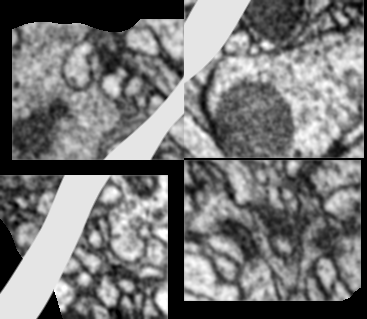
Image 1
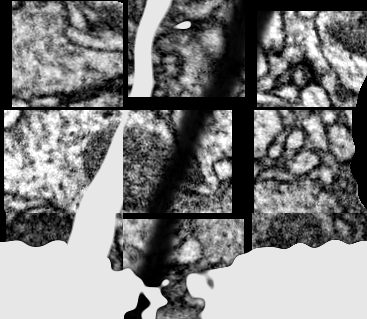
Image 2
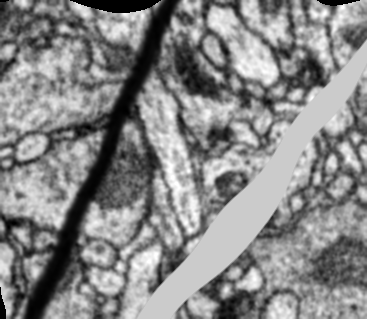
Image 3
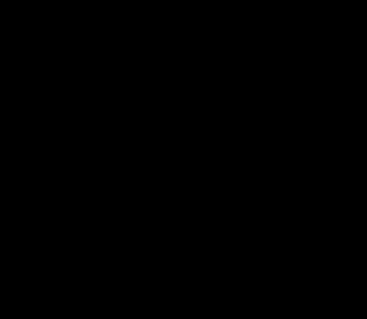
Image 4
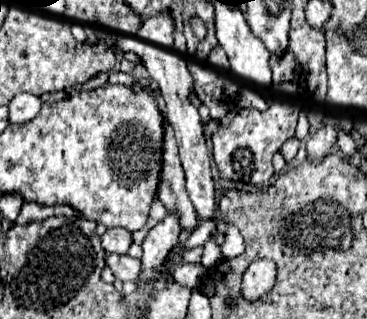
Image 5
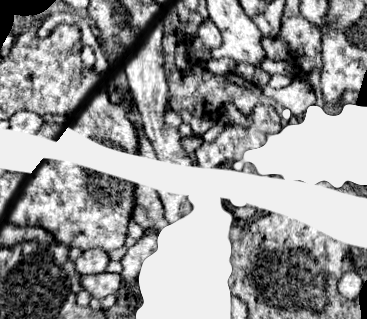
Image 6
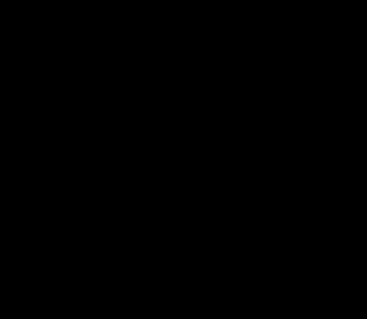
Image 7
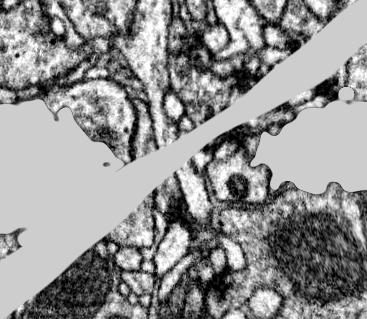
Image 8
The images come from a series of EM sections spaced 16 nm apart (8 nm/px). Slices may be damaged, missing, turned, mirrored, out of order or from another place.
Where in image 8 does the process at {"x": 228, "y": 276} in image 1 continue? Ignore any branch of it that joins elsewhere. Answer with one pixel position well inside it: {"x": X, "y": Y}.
{"x": 215, "y": 38}

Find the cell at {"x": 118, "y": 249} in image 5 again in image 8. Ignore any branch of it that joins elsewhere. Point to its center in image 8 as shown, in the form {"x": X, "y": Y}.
{"x": 129, "y": 258}

